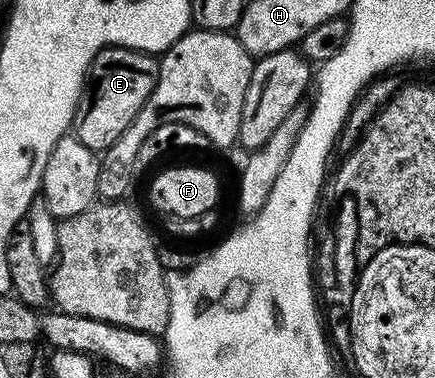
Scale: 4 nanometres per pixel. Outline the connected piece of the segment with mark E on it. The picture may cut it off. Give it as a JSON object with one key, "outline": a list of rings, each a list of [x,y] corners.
{"outline":[[[109,47],[96,54],[90,66],[90,93],[92,102],[88,110],[77,112],[74,118],[74,135],[86,147],[90,147],[97,155],[114,147],[118,139],[122,139],[122,131],[134,123],[138,111],[150,99],[154,87],[158,83],[160,62],[153,54],[141,53],[139,49],[122,49]]]}

